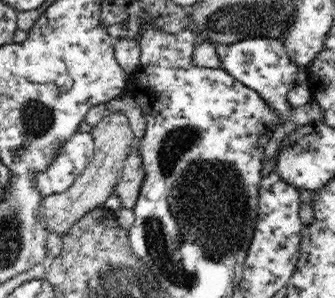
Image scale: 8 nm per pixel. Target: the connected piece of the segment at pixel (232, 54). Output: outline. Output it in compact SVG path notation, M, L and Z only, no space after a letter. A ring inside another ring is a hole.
M258 37L245 38L233 43L215 43L215 49L222 63L222 68L231 74L237 81L260 93L260 97L272 107L274 113L278 113L278 121L284 122L292 110L288 102L288 91L294 86L294 79L300 66L290 60L286 47L280 39Z

